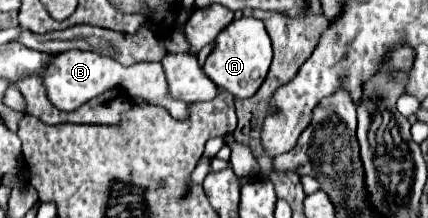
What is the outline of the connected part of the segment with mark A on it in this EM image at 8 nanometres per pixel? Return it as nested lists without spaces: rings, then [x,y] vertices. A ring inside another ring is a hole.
[[[243,16],[239,20],[233,20],[223,32],[215,38],[213,50],[205,60],[205,74],[223,90],[231,92],[235,98],[251,98],[259,86],[263,84],[267,70],[271,66],[273,50],[271,50],[271,40],[261,24],[261,20],[253,16]]]

